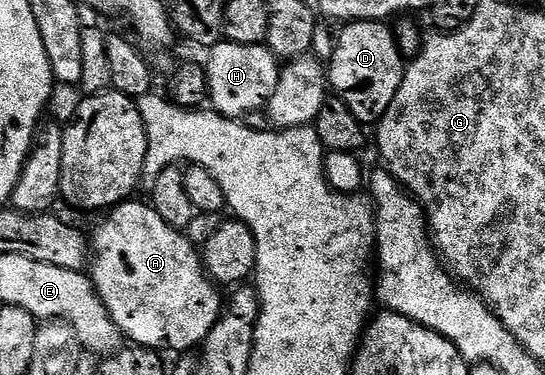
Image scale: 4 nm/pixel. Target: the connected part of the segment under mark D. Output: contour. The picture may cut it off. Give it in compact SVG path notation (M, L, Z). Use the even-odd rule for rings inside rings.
M351 21L337 37L337 46L329 57L327 85L332 96L345 105L362 123L376 123L391 107L403 72L402 50L398 38L384 21Z

